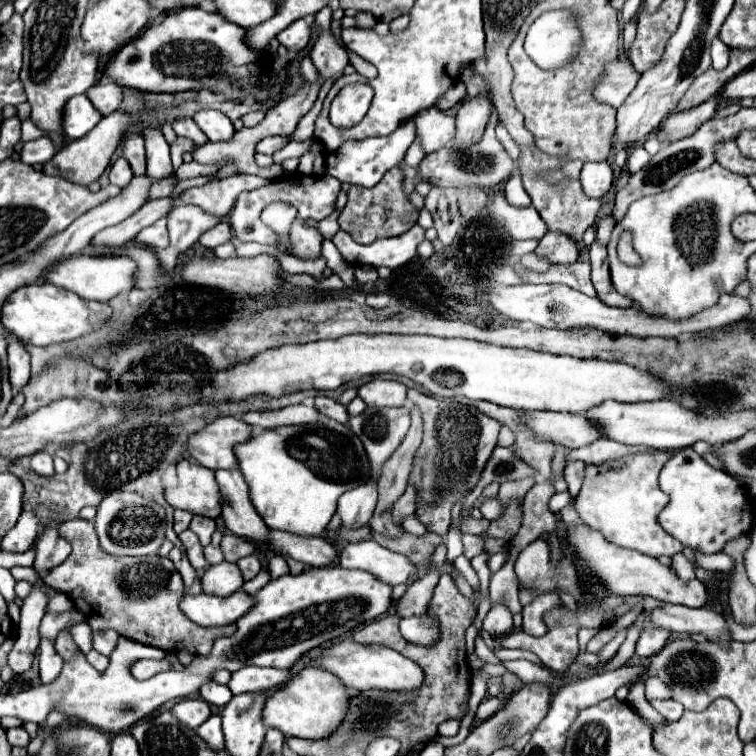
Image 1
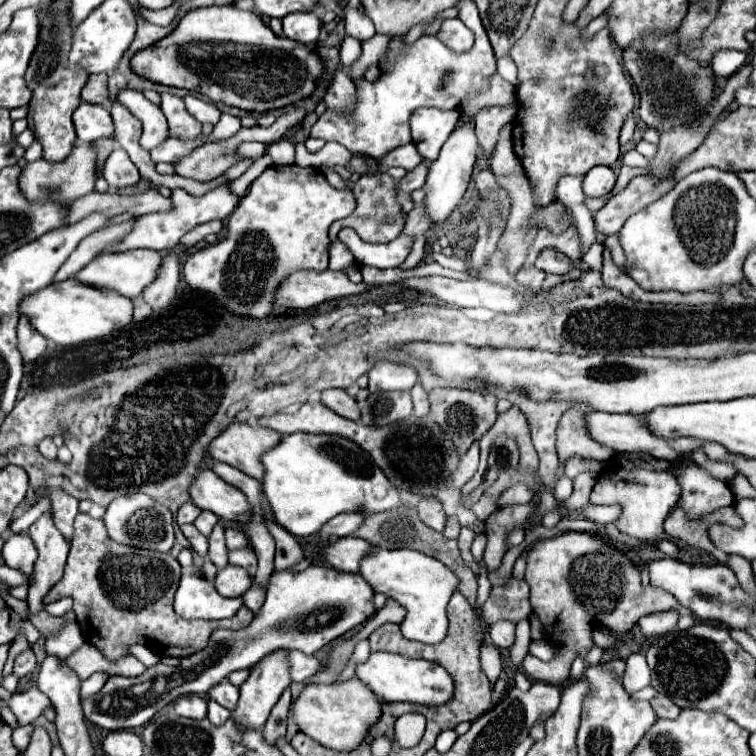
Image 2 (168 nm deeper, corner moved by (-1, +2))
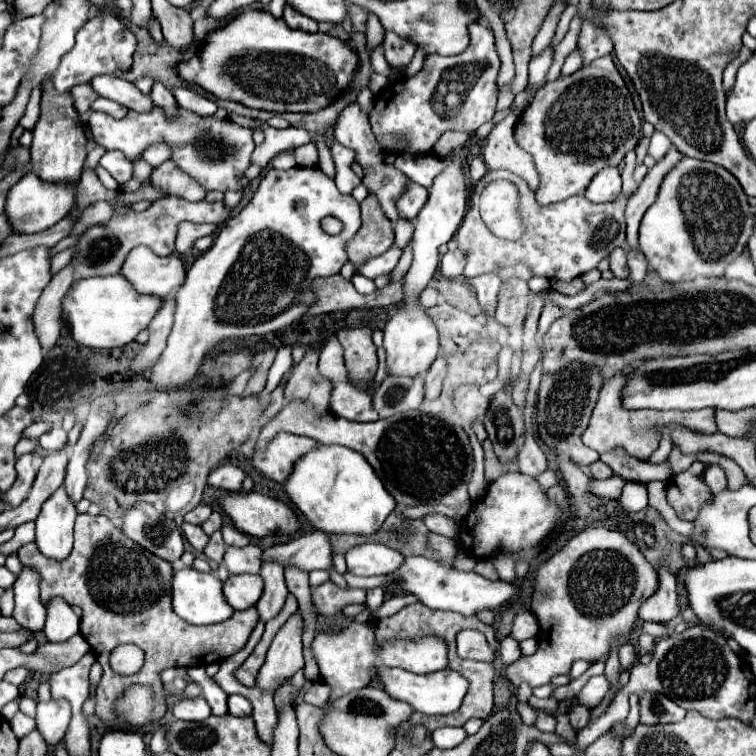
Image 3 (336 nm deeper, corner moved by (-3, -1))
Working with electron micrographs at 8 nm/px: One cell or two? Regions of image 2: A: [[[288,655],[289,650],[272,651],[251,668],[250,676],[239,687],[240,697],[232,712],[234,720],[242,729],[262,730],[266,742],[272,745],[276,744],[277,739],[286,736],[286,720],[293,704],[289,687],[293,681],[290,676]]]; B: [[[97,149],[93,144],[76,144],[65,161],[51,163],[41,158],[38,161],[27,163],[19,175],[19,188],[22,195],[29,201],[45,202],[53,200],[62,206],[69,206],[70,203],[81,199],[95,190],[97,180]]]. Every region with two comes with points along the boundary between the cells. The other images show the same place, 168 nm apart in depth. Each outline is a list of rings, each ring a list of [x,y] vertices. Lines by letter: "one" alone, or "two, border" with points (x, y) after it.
A: two, border (288, 685), (277, 698), (261, 729)
B: one

